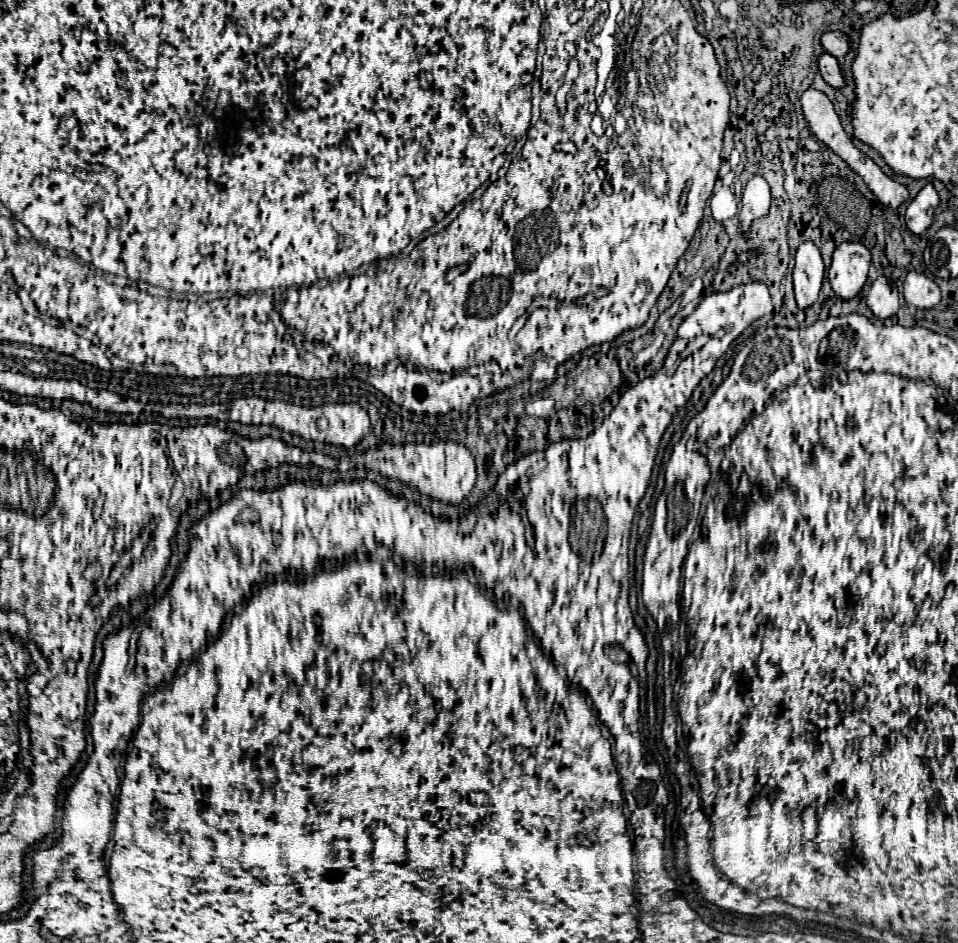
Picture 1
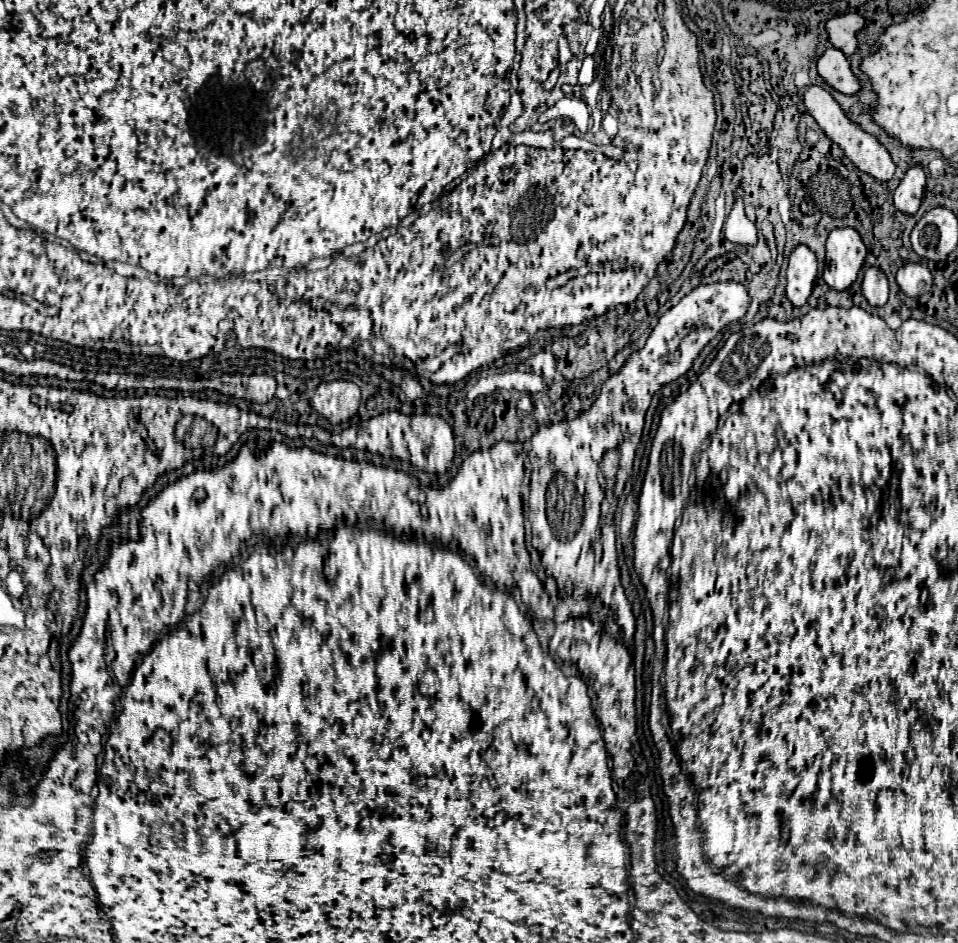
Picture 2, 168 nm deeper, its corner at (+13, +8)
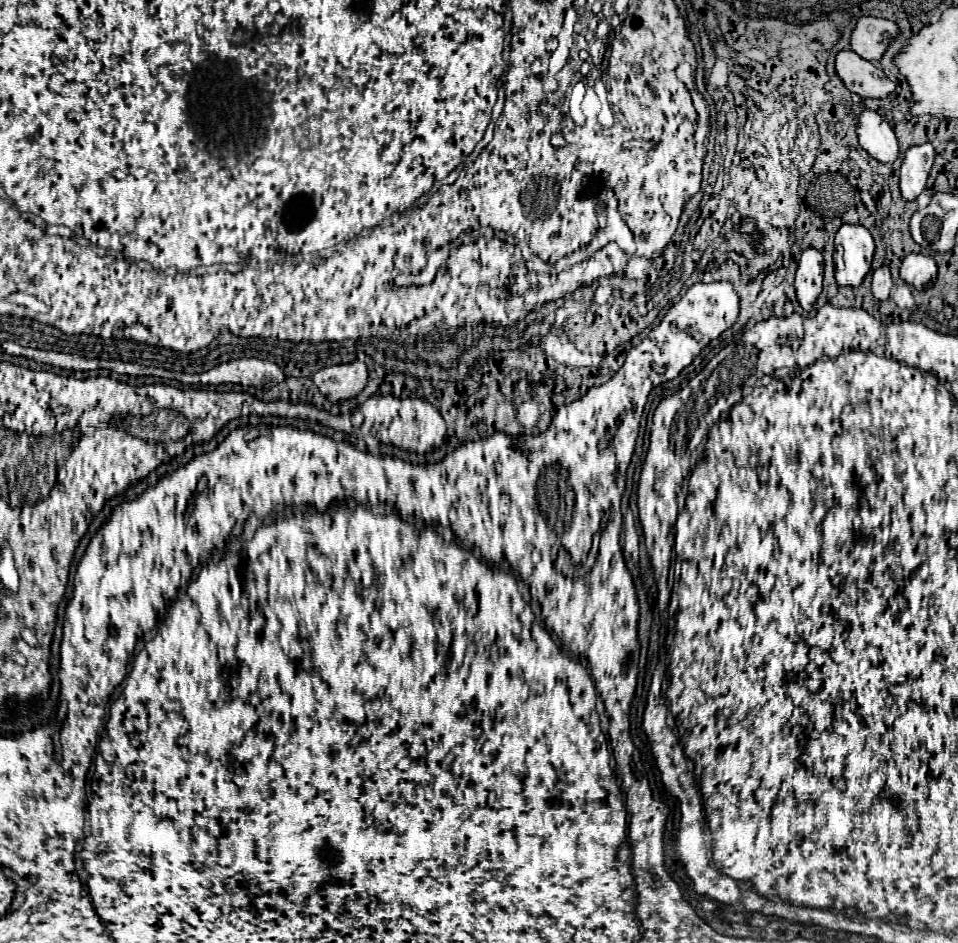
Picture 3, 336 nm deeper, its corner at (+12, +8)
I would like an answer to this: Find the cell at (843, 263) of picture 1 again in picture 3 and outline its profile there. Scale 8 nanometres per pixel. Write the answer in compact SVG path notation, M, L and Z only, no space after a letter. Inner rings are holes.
M841 225L835 235L835 247L841 251L843 265L835 269L837 285L857 287L871 271L871 259L875 243L871 233L863 225Z

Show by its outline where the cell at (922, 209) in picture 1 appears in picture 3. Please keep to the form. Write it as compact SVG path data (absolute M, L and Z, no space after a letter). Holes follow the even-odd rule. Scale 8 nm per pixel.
M931 143L917 145L905 151L903 165L901 165L901 197L905 201L915 201L917 195L925 189L925 181L929 177L931 165L935 159L935 151Z

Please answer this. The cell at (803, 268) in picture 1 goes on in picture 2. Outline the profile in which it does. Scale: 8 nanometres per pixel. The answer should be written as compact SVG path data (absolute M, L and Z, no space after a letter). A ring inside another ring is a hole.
M798 245L790 255L790 263L786 271L788 277L786 295L794 307L802 307L808 301L816 275L818 275L816 255L806 245Z

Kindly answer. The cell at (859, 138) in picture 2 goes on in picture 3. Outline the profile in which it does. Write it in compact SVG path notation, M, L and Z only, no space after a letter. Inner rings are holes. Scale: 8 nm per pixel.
M863 109L857 115L855 133L861 149L881 163L893 163L899 157L899 147L891 125L875 111Z

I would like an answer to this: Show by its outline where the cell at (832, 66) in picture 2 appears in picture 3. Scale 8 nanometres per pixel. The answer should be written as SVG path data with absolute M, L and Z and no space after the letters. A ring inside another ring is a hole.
M853 51L837 53L835 73L843 81L843 85L861 99L881 99L895 89L895 83L891 83L877 67L873 67Z

